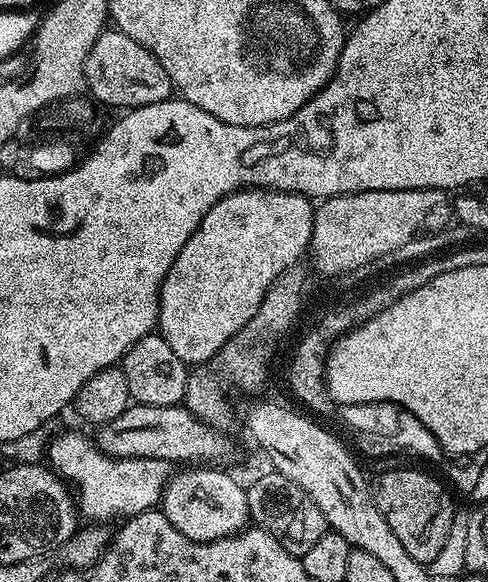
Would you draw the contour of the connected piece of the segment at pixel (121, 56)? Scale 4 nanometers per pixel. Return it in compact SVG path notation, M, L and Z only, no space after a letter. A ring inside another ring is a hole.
M106 30L91 46L91 54L87 54L85 63L85 86L88 95L93 95L101 104L109 108L121 108L117 110L128 110L130 108L142 108L151 106L155 102L163 102L174 95L175 89L167 70L141 45L135 42L135 38L127 38L127 34L116 30Z

